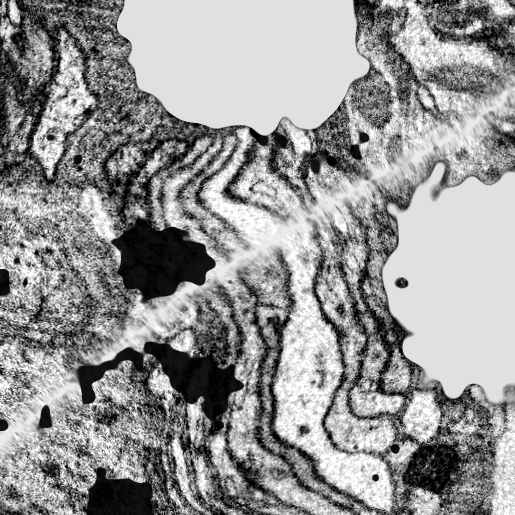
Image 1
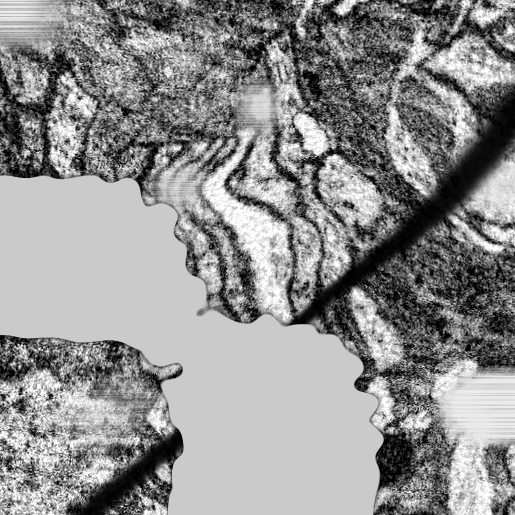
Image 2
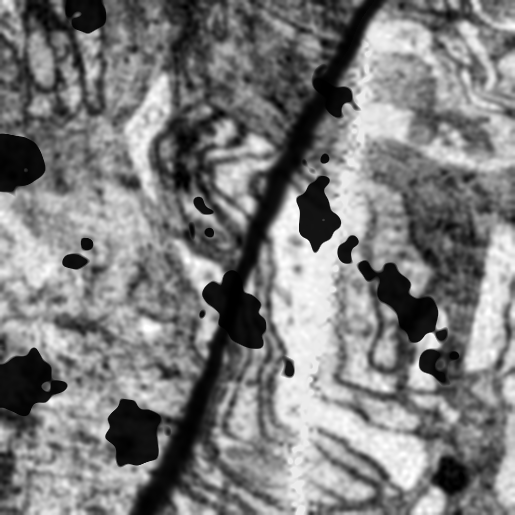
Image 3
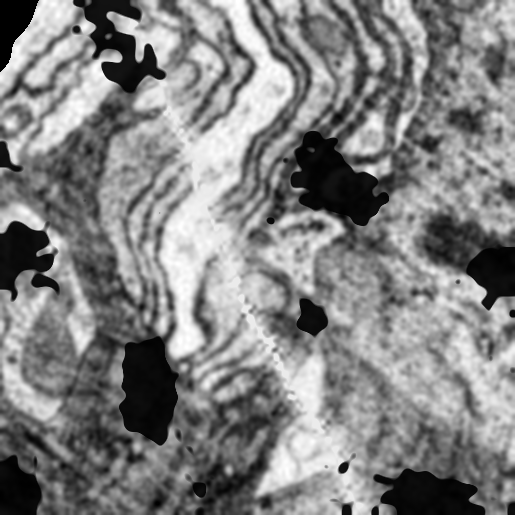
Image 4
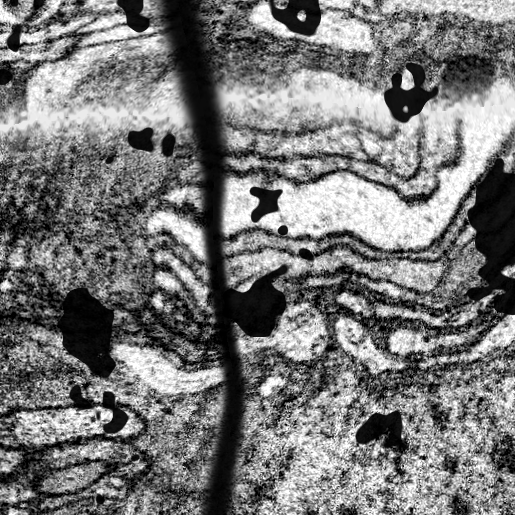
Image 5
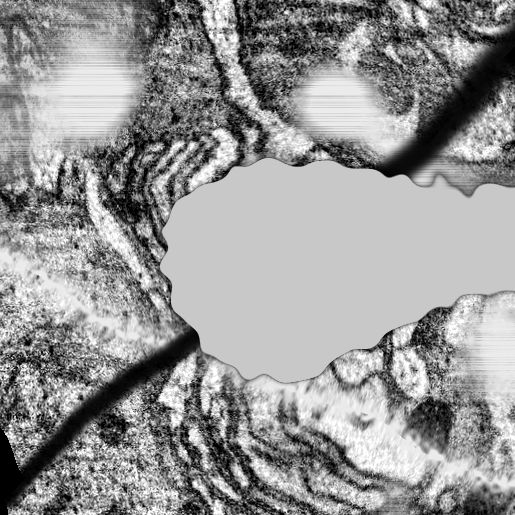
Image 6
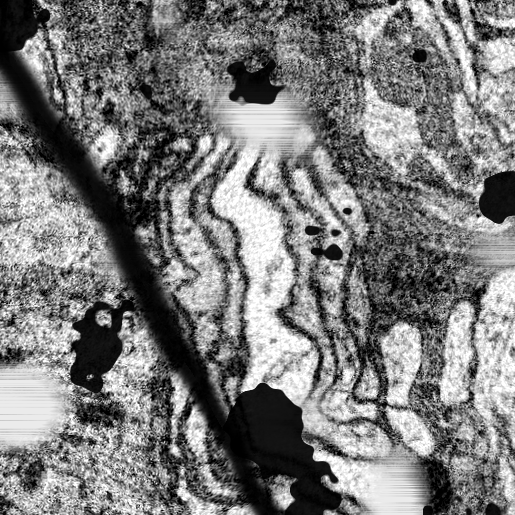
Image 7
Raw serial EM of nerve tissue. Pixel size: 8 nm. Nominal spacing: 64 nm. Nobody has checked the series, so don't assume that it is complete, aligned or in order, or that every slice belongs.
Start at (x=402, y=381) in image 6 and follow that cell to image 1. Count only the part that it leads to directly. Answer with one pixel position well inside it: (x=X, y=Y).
(x=421, y=415)

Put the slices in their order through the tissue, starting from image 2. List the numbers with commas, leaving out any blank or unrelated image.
2, 1, 6, 7, 5, 3, 4

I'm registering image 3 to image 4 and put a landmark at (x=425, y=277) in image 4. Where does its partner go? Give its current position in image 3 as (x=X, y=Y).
(x=93, y=322)

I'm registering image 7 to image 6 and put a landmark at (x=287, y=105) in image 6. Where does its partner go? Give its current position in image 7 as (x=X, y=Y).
(x=299, y=86)

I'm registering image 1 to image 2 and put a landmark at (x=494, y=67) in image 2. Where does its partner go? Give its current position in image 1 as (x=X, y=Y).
(x=428, y=49)

